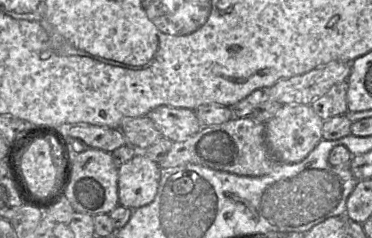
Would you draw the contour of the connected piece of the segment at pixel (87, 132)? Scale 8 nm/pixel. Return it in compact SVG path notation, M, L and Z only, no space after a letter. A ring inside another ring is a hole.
M77 123L71 125L67 135L78 138L90 148L96 148L108 153L128 144L126 137L119 128L109 128L88 123Z

